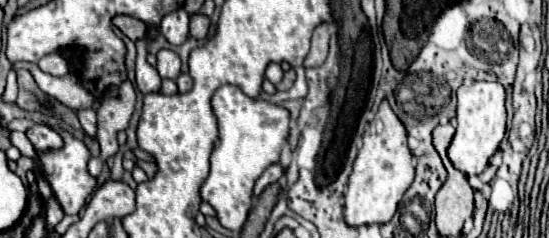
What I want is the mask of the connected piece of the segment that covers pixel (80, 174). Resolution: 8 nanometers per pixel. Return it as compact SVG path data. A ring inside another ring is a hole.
M59 130L59 134L63 136L65 146L63 146L61 150L53 150L53 152L41 154L41 156L39 156L39 162L41 162L43 176L45 176L47 182L51 184L53 194L55 194L57 202L61 204L63 212L65 212L65 214L77 214L77 212L83 208L87 196L95 190L95 184L97 184L97 182L95 182L93 176L87 174L87 162L89 162L89 150L87 150L87 146L85 146L81 140L73 138L69 132L61 132L61 130Z

